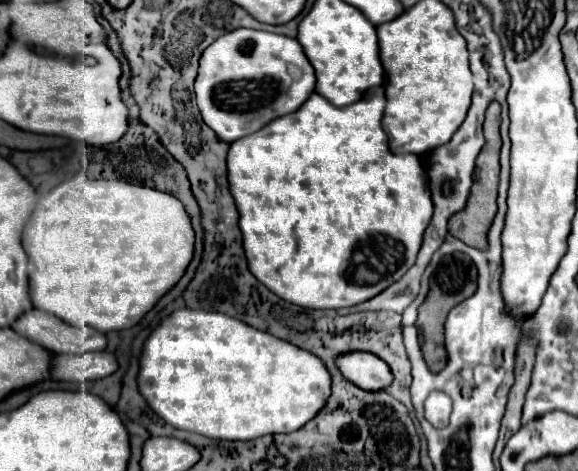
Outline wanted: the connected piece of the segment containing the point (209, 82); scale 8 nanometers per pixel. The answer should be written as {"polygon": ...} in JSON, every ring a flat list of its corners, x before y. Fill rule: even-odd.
{"polygon":[[236,28,202,52,194,92,204,122,220,140,230,144,258,132,278,116,296,112,314,92,314,86,314,68,296,38],[288,66,298,70,290,76]]}

